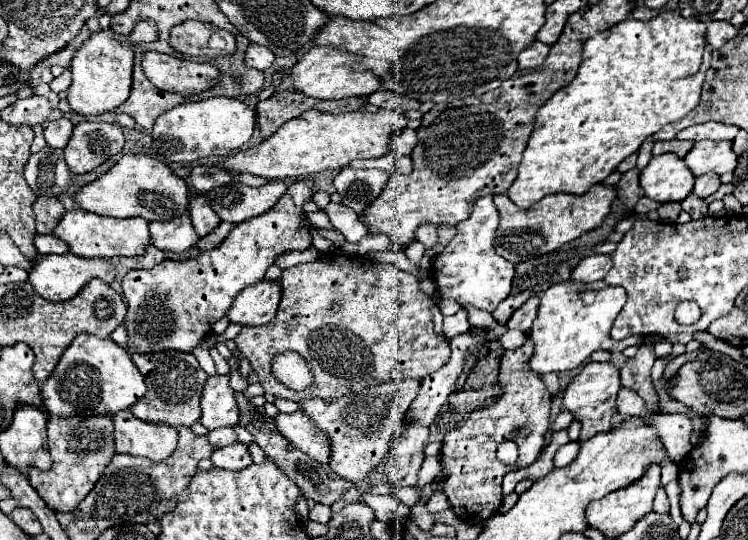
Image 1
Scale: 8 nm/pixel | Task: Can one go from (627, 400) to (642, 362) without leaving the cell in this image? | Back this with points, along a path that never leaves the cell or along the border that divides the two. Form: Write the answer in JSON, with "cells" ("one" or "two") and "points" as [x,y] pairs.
{"cells":"two","points":[[621,387],[629,388],[630,390],[636,392],[636,394],[639,394],[644,399],[644,402],[646,403],[648,410]]}

